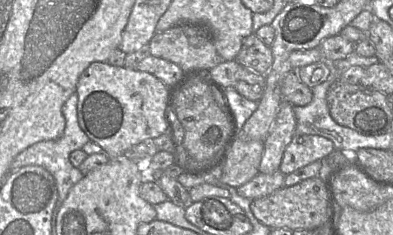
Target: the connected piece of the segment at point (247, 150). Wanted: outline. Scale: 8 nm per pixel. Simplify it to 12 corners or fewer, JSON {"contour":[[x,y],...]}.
{"contour":[[238,137],[220,182],[238,188],[259,173],[262,141]]}

